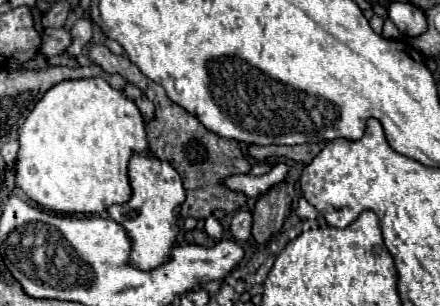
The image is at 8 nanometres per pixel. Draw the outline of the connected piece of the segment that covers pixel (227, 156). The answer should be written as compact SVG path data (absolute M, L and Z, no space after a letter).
M90 44L88 58L94 64L98 64L104 72L120 74L124 80L138 86L148 96L148 100L152 100L152 104L156 108L156 118L152 122L146 122L148 146L150 146L150 152L154 152L160 160L170 162L182 178L182 184L186 190L186 200L180 208L182 218L192 216L192 218L200 220L200 218L212 216L214 210L234 212L246 204L244 194L234 194L222 186L226 176L248 174L248 170L252 166L252 160L242 152L242 148L238 146L236 140L228 140L214 132L208 132L196 116L186 112L182 106L170 102L168 96L164 94L164 88L160 84L152 82L150 78L146 78L126 56L112 54L104 44Z

